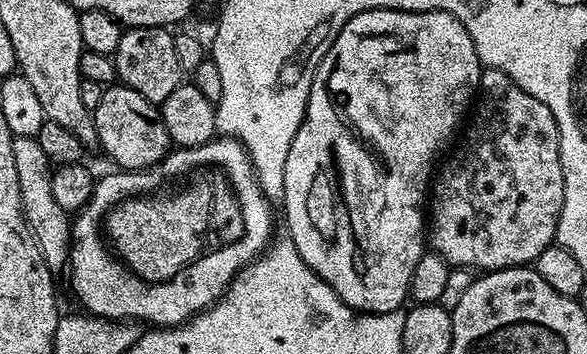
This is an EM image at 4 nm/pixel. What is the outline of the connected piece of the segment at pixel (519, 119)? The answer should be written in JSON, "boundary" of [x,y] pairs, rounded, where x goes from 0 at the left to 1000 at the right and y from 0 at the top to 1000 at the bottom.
{"boundary":[[[823,192],[816,209],[816,243],[813,268],[806,282],[806,325],[794,342],[796,376],[789,384],[789,421],[777,441],[761,452],[761,466],[739,500],[731,531],[731,689],[746,723],[761,732],[761,743],[779,757],[799,757],[821,763],[825,771],[847,768],[852,757],[882,757],[903,749],[945,678],[949,627],[956,605],[956,582],[963,559],[963,514],[956,480],[956,446],[952,444],[952,381],[949,379],[949,345],[928,299],[928,288],[915,288],[908,266],[894,266],[888,243],[872,232],[862,209],[845,192]]]}

